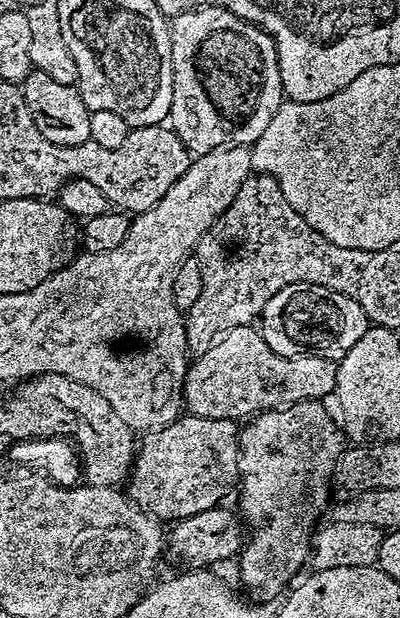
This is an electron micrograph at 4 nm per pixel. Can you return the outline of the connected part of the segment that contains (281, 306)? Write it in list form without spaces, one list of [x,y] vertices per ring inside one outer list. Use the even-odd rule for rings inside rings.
[[[293,283],[289,287],[281,287],[273,299],[263,308],[261,314],[261,332],[265,343],[279,357],[313,356],[324,357],[327,361],[340,362],[346,352],[365,335],[369,322],[361,303],[353,303],[349,295],[341,295],[329,287],[321,287],[313,283]]]

